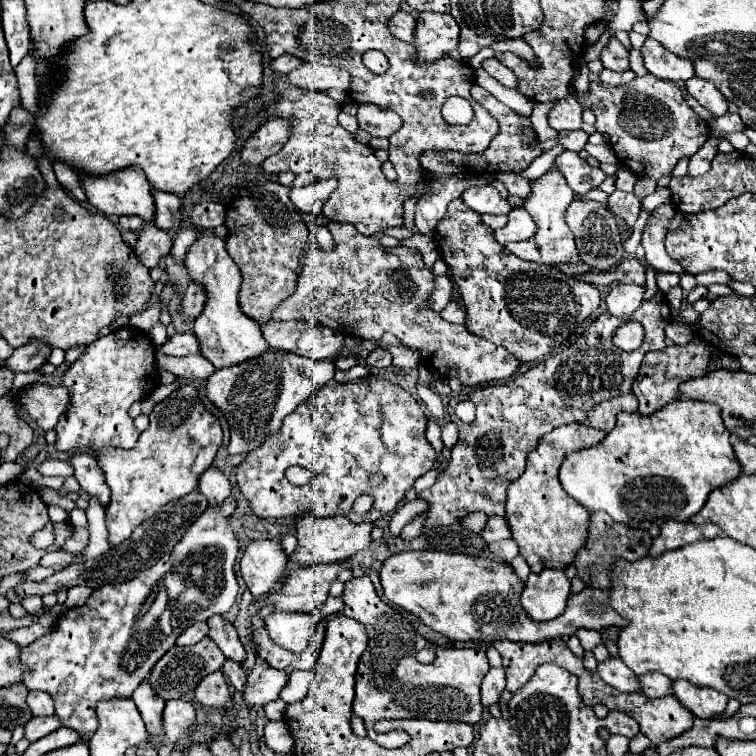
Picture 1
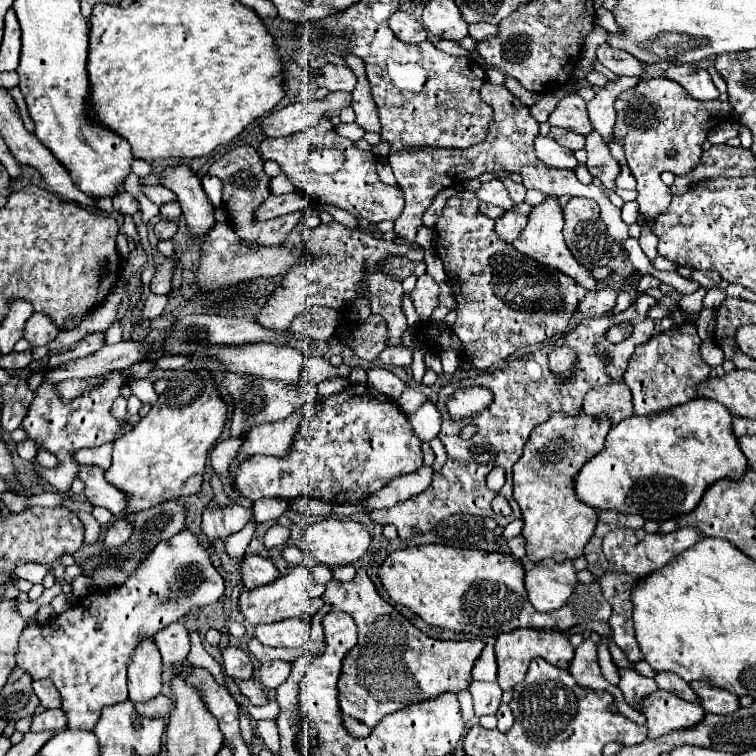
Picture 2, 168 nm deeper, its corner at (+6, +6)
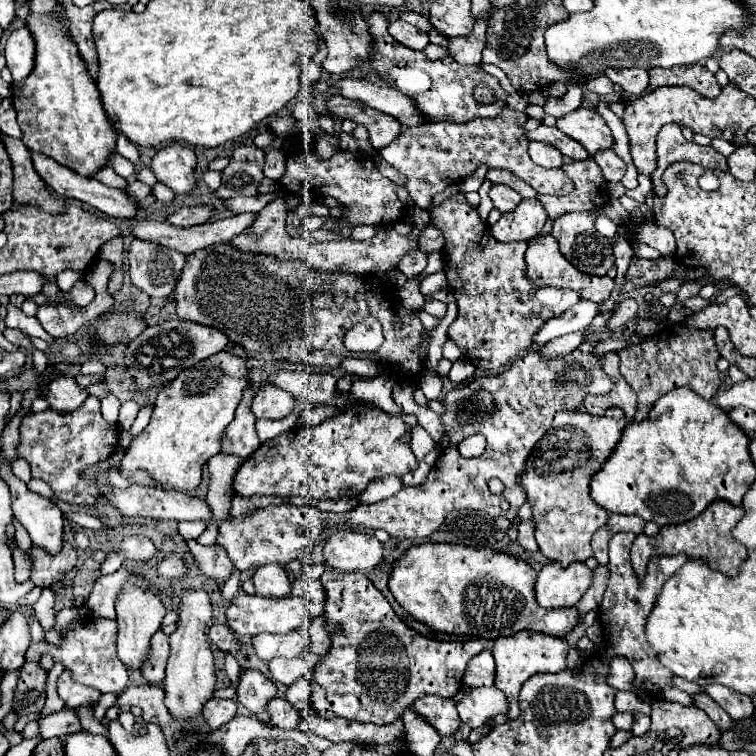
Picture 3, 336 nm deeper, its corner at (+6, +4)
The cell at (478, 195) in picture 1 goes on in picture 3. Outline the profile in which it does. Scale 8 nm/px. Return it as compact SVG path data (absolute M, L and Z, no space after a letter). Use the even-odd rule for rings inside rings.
M502 184L492 186L490 198L492 198L494 206L496 206L500 212L510 212L510 210L514 210L514 208L522 202L522 196L520 196L518 192L514 192L512 188L502 186Z

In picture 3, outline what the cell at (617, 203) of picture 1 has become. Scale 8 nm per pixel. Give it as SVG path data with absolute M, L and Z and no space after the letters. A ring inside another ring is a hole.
M602 150L594 156L594 162L602 168L604 178L608 182L620 182L624 172L626 172L626 164L612 152L612 150Z

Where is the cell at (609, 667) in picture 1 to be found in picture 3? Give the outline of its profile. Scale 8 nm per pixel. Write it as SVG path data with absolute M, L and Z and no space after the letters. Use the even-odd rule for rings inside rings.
M634 714L634 726L632 726L632 736L644 736L650 730L650 716L646 714Z

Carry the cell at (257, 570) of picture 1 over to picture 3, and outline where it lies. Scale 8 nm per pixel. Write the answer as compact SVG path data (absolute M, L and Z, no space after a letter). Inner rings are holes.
M266 564L254 572L256 592L264 598L286 598L292 592L286 570L280 564Z

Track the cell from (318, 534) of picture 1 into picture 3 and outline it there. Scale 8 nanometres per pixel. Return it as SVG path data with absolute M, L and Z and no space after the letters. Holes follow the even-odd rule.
M340 530L328 538L324 560L340 572L374 570L382 560L382 542L372 534Z

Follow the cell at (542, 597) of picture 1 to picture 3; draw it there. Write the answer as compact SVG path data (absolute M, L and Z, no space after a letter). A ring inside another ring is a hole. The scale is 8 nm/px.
M548 562L536 580L536 600L542 608L576 606L592 584L592 570L584 562L572 562L562 568Z

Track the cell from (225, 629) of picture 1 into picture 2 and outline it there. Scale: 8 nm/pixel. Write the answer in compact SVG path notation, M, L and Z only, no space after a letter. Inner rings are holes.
M228 644L224 650L222 650L222 666L224 666L224 672L230 676L230 678L242 678L242 680L250 680L252 678L252 660L246 652L242 652L238 646L234 644Z

